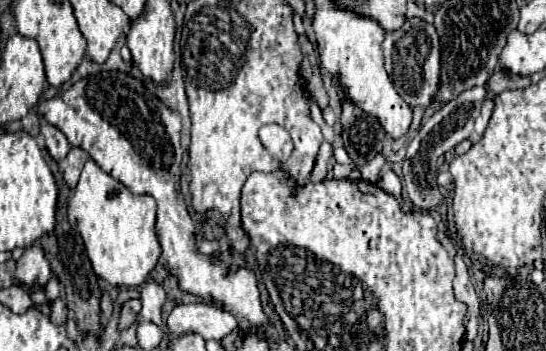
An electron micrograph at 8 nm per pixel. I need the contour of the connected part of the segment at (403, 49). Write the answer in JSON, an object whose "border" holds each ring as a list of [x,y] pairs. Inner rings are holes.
{"border":[[[407,18],[401,38],[385,38],[385,70],[391,76],[395,90],[405,98],[409,106],[431,106],[433,94],[439,82],[439,36],[435,26],[423,18]]]}

